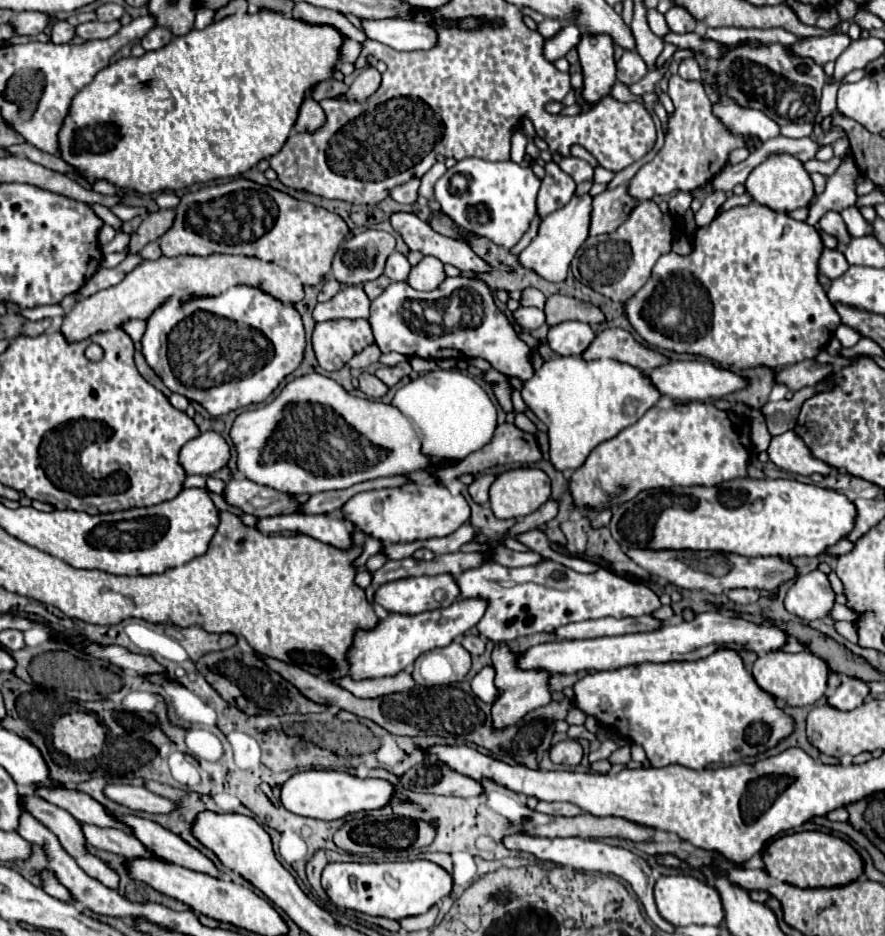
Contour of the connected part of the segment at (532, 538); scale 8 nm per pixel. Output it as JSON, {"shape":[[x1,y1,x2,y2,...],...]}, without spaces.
{"shape":[[535,529,535,531,523,533,523,535,519,535,517,539,519,539,521,543,525,543,531,551,535,551,535,553,539,553,539,555,543,555,543,557,553,559,553,557,557,555,557,553,549,547,549,539,547,539,547,535,545,535,543,529]]}

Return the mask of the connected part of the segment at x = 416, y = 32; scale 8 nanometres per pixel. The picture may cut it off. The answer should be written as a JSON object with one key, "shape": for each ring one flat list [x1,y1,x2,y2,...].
{"shape":[[383,19,383,21,363,21,363,29,369,39,389,45,397,51,433,49,437,45,437,31,423,23,403,19]]}

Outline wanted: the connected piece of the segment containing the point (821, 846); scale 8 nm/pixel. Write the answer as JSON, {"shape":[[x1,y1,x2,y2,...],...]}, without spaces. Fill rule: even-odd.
{"shape":[[801,831,775,839,763,851,763,861,773,879,795,887,843,887,863,875,861,855,847,841,821,831]]}

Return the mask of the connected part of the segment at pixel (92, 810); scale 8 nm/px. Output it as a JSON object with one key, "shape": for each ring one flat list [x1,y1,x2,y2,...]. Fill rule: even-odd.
{"shape":[[55,787,55,791,37,791,37,795,47,799,49,803,69,811,79,823,91,823,97,827,113,827,113,829,121,829,125,833,133,833,133,829,129,825,119,821,115,815,107,813,99,801,95,801,93,797,89,797,81,791,67,789,67,787]]}

